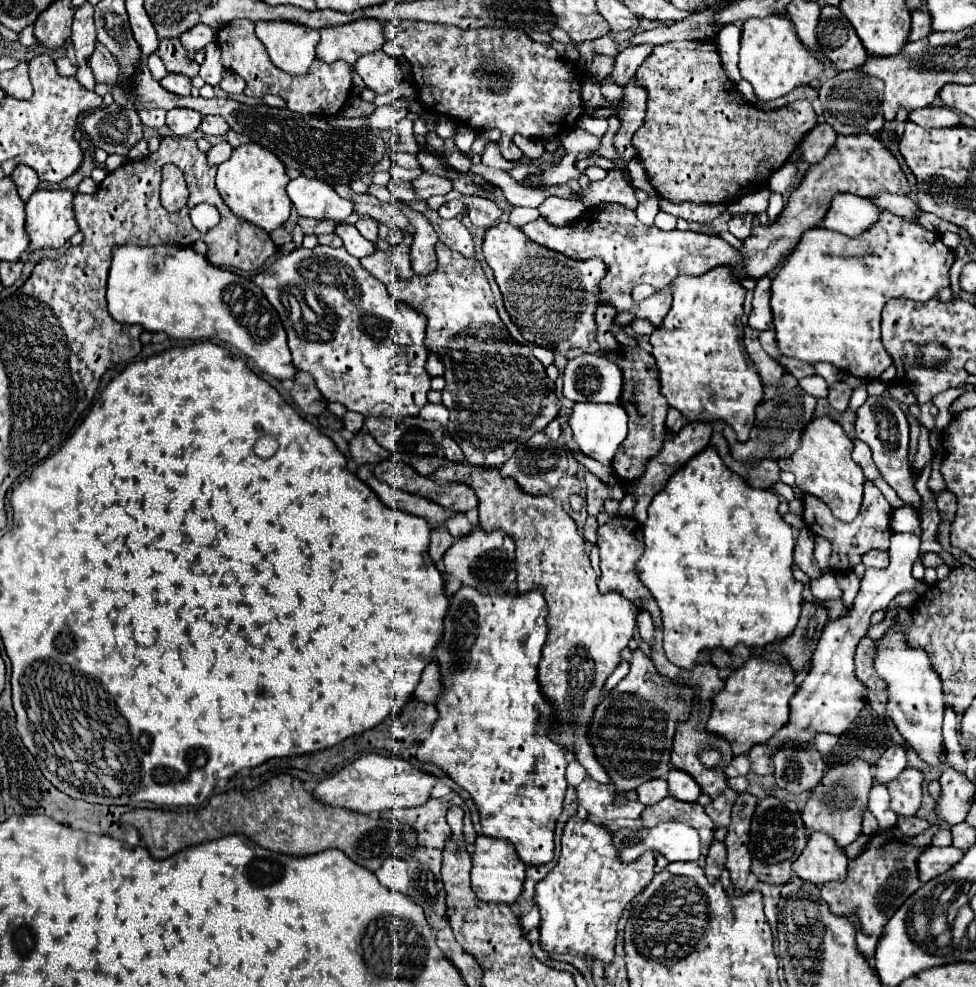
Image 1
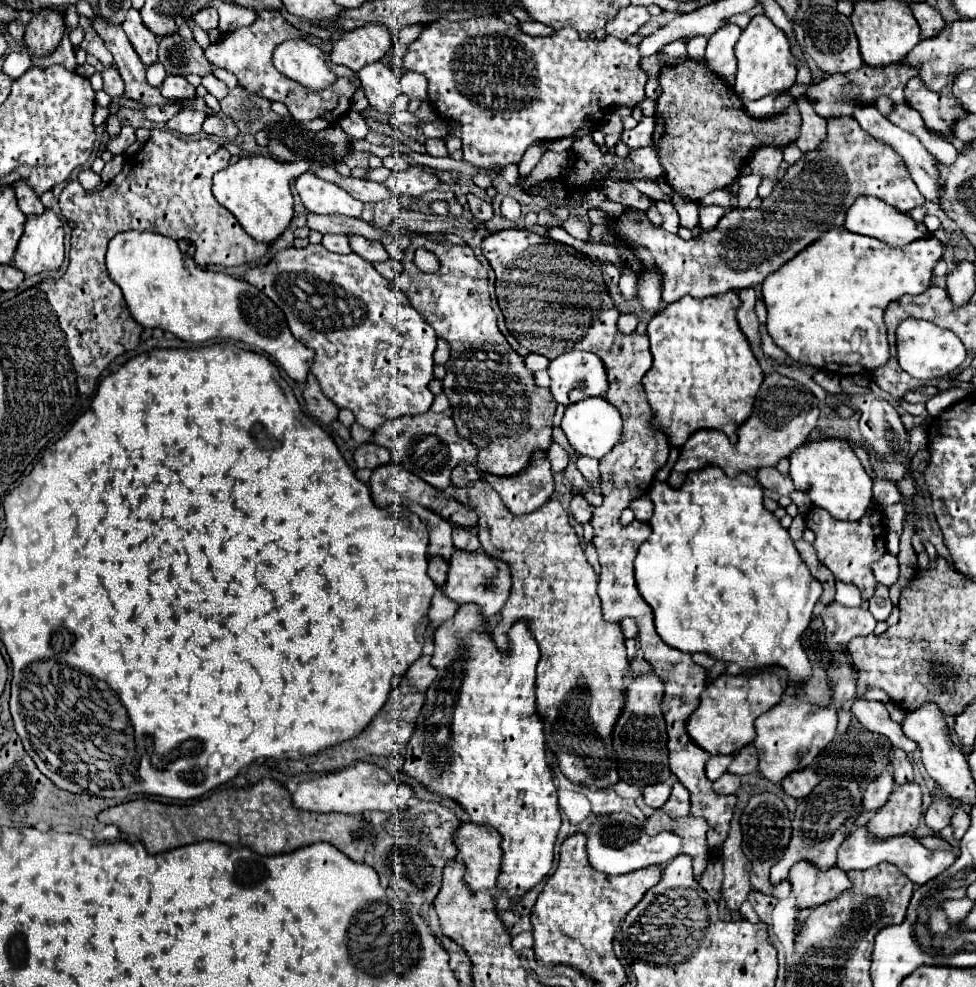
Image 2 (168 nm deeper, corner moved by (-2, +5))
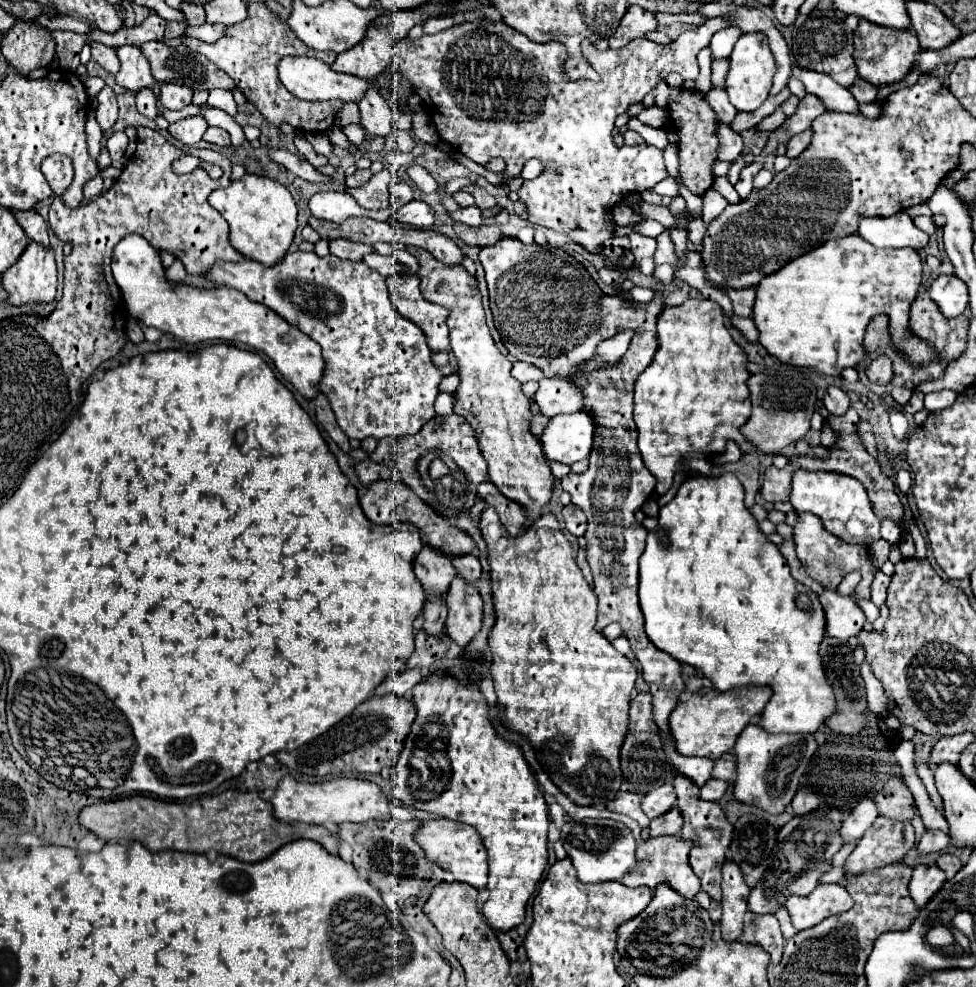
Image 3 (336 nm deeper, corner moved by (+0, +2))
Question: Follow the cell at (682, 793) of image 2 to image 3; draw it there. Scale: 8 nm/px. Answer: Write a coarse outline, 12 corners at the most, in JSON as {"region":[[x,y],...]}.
{"region":[[673,807],[667,815],[653,819],[651,837],[679,835],[683,819]]}

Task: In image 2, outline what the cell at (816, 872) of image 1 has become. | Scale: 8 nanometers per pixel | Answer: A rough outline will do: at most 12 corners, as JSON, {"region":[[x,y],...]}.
{"region":[[809,860],[791,868],[789,882],[801,910],[825,904],[851,888],[837,866]]}

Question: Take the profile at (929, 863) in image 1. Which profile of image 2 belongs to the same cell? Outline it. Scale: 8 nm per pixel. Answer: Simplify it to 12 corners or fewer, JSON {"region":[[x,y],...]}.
{"region":[[851,832],[837,866],[891,862],[925,884],[955,862],[955,850],[927,850],[913,836]]}

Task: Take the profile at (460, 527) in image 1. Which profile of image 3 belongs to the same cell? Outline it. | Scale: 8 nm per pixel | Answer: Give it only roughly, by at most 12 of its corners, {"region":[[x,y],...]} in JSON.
{"region":[[473,555],[453,559],[453,567],[465,583],[481,575],[479,559]]}

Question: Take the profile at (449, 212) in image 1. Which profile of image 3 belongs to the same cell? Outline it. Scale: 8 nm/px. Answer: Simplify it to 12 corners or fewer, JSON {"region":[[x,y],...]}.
{"region":[[411,201],[391,215],[391,223],[431,227],[433,209]]}

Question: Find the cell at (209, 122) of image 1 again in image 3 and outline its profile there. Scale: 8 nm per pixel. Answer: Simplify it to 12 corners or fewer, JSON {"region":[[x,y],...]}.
{"region":[[209,127],[203,139],[219,147],[231,145],[229,133]]}

